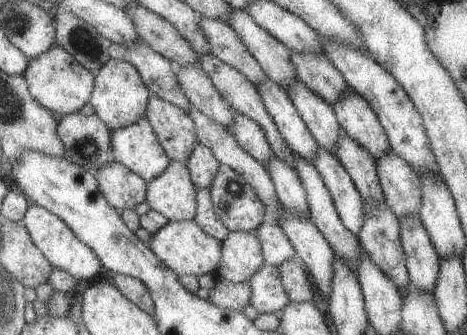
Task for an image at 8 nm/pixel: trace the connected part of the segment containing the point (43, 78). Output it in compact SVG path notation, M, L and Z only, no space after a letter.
M58 44L45 54L30 59L24 76L27 78L32 96L59 117L78 112L86 106L91 101L95 89L96 74L84 68L68 50L64 50Z

